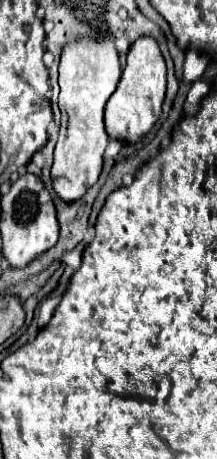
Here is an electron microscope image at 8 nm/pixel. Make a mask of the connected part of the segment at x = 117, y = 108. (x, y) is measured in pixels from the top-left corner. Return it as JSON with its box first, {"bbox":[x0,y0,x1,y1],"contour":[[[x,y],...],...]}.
{"bbox":[105,36,167,142],"contour":[[[153,36],[137,38],[127,52],[127,64],[119,86],[105,106],[105,128],[109,136],[121,138],[125,142],[135,142],[153,128],[161,116],[161,104],[165,98],[165,74],[167,66],[157,40]]]}

